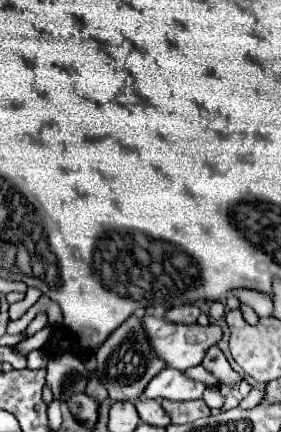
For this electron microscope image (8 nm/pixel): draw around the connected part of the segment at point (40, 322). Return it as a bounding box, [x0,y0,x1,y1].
[20,314,48,336]

